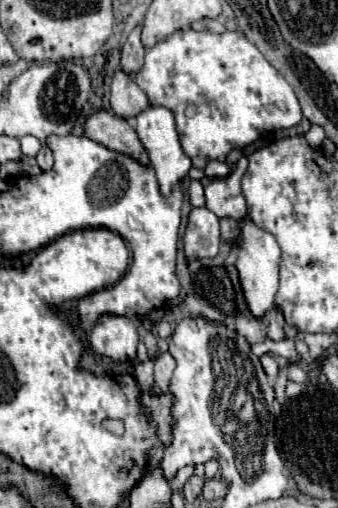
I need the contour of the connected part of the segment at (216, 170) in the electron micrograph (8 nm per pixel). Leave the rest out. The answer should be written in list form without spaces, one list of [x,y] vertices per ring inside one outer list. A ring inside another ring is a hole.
[[[213,160],[205,166],[205,176],[209,176],[209,178],[221,178],[221,176],[227,176],[227,172],[229,172],[229,166],[225,162]]]

